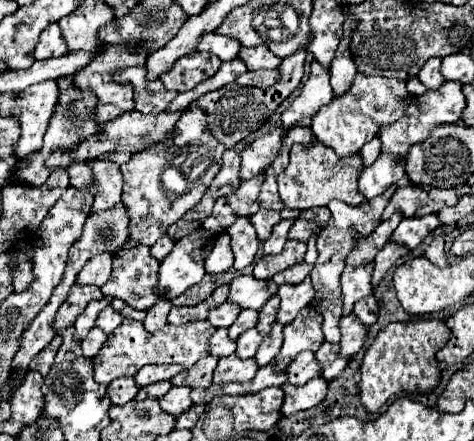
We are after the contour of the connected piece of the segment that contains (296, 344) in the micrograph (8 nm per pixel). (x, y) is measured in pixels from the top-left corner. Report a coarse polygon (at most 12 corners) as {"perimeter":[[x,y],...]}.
{"perimeter":[[305,307],[284,325],[276,369],[286,369],[300,351],[318,351],[322,315]]}

